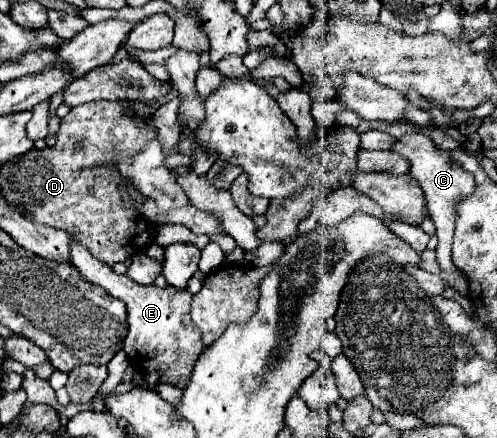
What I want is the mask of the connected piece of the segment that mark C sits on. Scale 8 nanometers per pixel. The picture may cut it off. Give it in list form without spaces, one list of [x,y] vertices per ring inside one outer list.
[[[406,133],[398,139],[394,139],[392,143],[392,151],[402,155],[410,169],[408,173],[420,183],[422,191],[424,191],[424,197],[428,201],[428,211],[430,211],[430,219],[434,221],[436,225],[436,237],[438,237],[438,249],[436,249],[436,259],[442,267],[442,271],[458,271],[456,265],[450,261],[450,239],[452,239],[452,229],[454,229],[454,219],[456,219],[456,213],[454,213],[454,205],[456,201],[468,197],[474,193],[474,177],[464,171],[454,159],[450,159],[450,155],[442,149],[436,147],[436,143],[428,137],[428,135],[422,135],[422,133]]]

